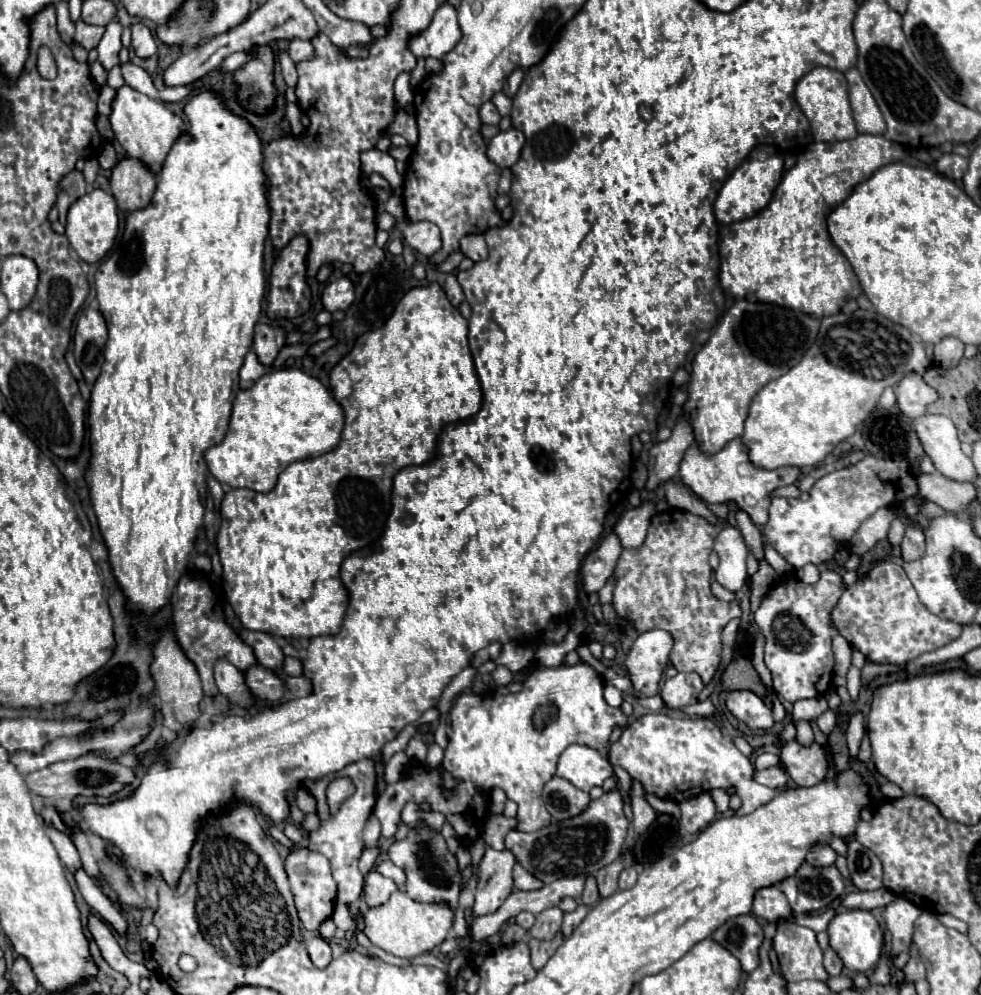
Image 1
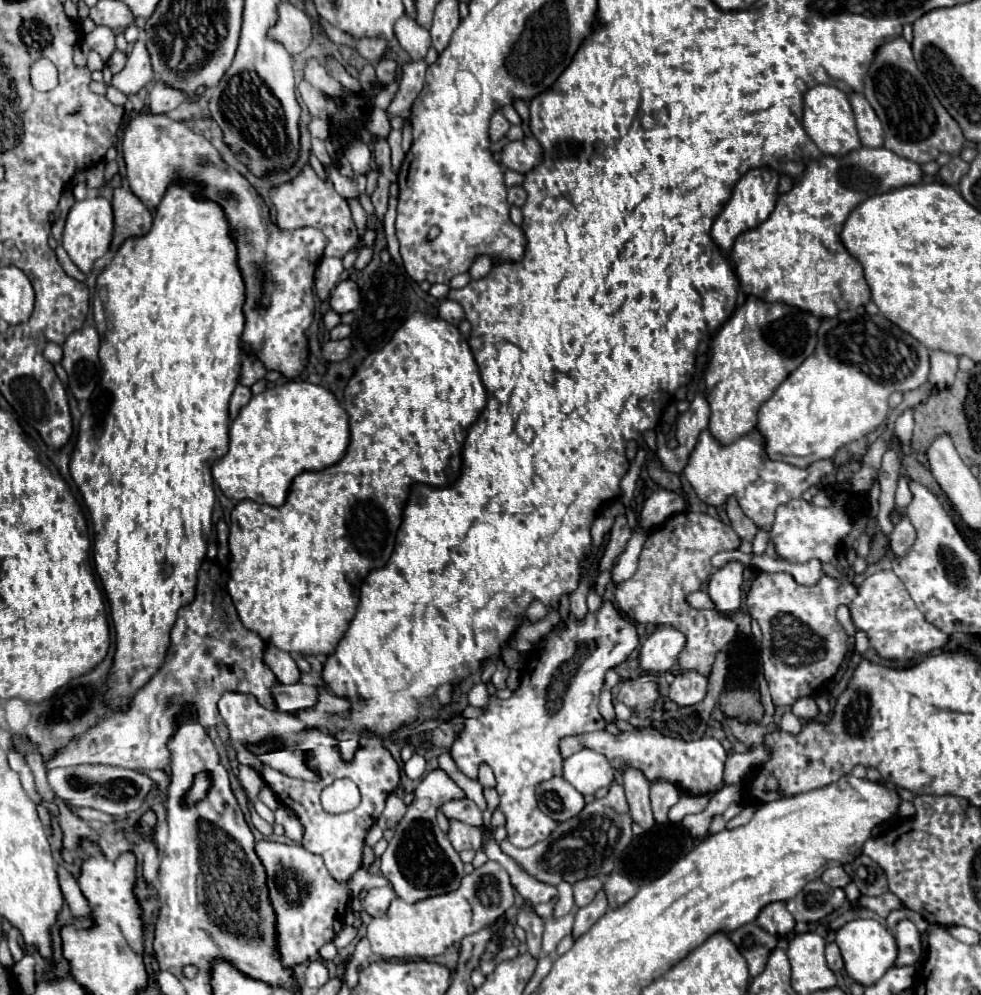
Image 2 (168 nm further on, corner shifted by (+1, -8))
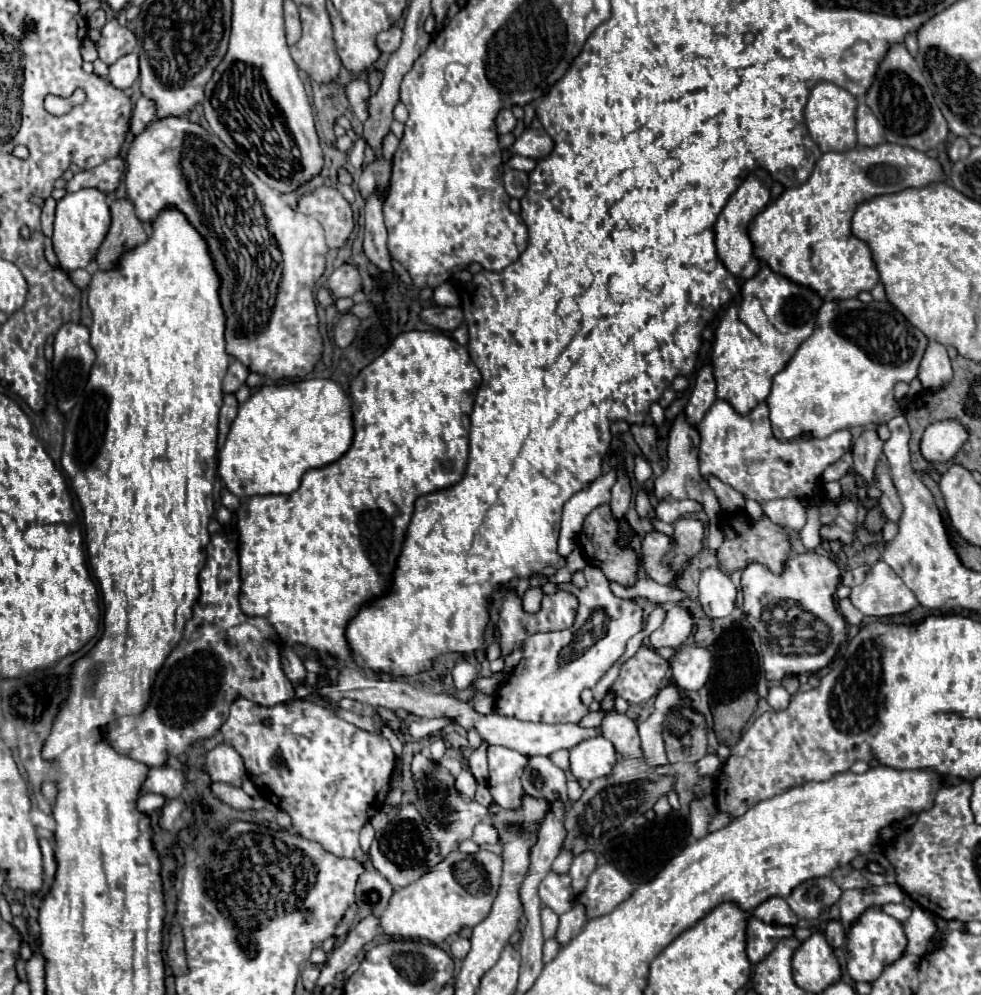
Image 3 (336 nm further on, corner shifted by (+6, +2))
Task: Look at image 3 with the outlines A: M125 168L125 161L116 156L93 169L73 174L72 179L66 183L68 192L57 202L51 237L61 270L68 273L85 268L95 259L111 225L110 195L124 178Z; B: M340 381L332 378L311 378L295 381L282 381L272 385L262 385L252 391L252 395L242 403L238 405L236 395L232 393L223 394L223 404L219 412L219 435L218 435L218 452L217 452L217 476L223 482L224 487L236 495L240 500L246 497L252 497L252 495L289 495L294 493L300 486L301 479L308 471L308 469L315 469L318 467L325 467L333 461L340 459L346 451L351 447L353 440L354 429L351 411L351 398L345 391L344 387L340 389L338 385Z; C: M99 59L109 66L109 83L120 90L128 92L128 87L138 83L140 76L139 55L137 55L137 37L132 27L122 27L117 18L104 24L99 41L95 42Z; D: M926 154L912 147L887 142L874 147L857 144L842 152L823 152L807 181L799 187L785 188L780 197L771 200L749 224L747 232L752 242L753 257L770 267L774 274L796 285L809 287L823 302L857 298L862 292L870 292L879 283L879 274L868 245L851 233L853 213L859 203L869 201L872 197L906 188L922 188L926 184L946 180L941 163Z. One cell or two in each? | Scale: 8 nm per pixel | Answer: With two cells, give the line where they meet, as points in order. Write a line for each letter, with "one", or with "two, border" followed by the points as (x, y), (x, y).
A: two, border (68, 192), (84, 187), (92, 187), (98, 188), (109, 195)
B: two, border (239, 406), (229, 424), (225, 439), (220, 448)
C: two, border (136, 52), (126, 52), (108, 65)
D: one

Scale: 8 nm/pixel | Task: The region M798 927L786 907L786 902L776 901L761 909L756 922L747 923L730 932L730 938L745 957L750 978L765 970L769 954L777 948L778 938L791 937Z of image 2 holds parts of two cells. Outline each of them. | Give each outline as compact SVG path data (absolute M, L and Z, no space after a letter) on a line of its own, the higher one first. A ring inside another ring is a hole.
M776 901L763 907L756 917L756 924L778 938L791 937L796 931L793 927L798 927L798 923L789 913L784 901Z
M756 922L747 923L730 932L730 938L745 957L750 978L765 970L769 954L777 948L778 937L770 935Z

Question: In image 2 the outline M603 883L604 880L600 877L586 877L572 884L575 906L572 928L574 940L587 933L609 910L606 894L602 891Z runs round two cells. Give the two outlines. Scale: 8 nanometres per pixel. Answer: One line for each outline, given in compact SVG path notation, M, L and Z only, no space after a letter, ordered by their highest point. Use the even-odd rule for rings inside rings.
M586 877L586 879L572 884L575 909L589 905L597 896L597 892L602 890L603 883L604 880L600 877Z
M599 890L595 899L589 905L575 909L574 923L572 928L572 938L574 940L581 937L590 930L600 917L603 917L609 910L606 894Z

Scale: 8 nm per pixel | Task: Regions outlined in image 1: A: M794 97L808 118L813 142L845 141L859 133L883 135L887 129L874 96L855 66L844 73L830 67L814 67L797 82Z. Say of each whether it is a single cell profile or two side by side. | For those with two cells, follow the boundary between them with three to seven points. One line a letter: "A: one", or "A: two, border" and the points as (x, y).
A: two, border (844, 73), (849, 107), (852, 111), (853, 121), (858, 134)

